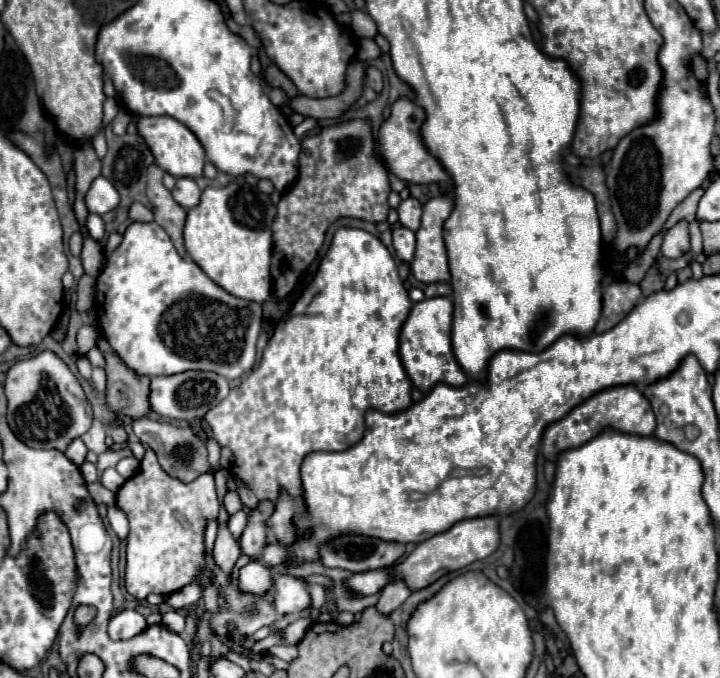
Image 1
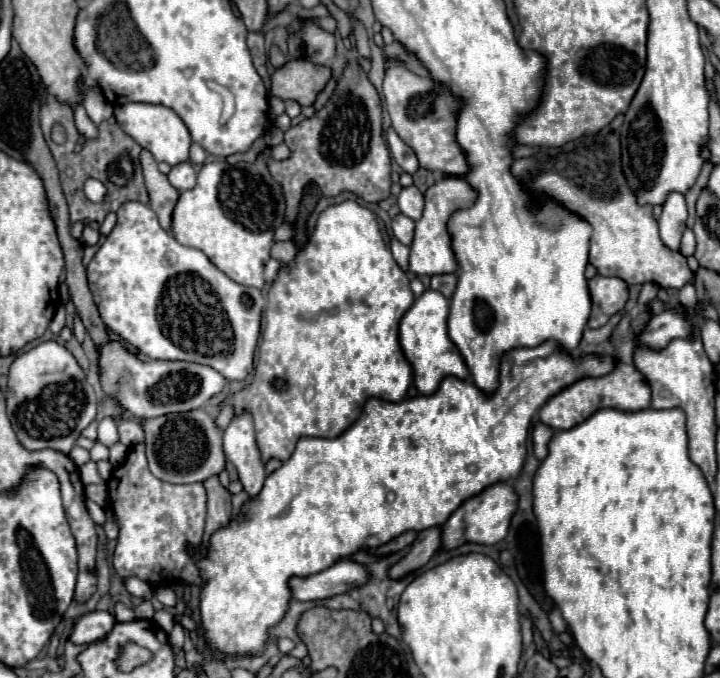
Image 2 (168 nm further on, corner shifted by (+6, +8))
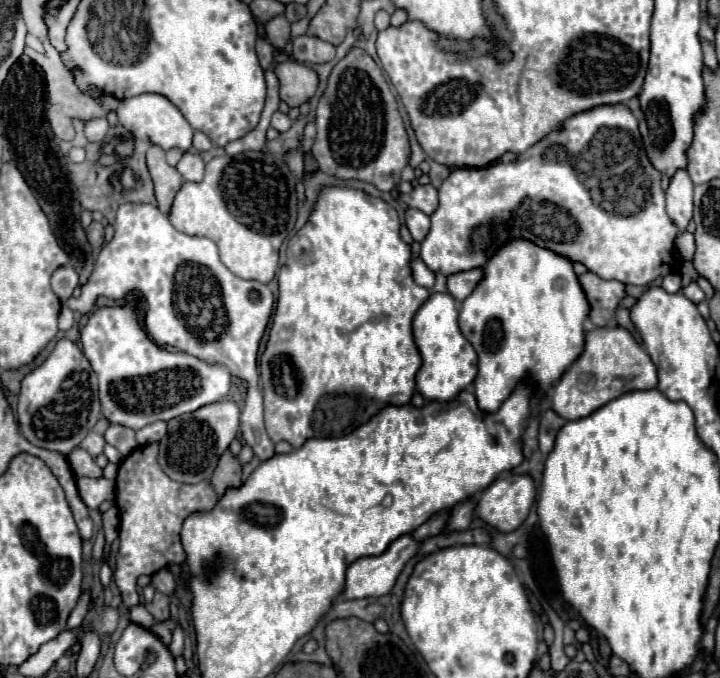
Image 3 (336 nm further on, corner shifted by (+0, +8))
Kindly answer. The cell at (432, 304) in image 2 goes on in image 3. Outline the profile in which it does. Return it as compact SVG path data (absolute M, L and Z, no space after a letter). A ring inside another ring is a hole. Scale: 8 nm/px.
M432 293L414 315L412 331L416 347L422 355L422 367L416 375L418 391L432 401L454 399L462 389L466 389L474 381L478 373L476 351L458 329L456 299L450 293Z

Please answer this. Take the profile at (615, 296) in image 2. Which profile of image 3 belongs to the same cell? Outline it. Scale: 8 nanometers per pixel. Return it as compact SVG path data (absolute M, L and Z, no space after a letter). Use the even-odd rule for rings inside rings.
M596 273L580 275L582 289L590 303L590 321L594 327L606 327L612 321L614 311L626 297L626 287L620 281L606 281L596 277Z

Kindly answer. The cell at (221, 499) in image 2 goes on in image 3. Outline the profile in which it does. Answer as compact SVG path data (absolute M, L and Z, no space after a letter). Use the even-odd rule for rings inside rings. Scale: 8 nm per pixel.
M230 451L220 457L218 467L210 477L210 485L216 489L218 497L222 497L228 489L238 489L242 485L242 467L238 459L230 455Z

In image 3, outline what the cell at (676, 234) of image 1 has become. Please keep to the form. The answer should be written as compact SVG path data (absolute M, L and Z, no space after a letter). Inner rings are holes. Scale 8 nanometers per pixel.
M676 171L666 191L666 213L670 221L676 225L678 233L684 233L692 219L692 211L694 211L692 193L694 193L694 183L688 177L688 173Z

